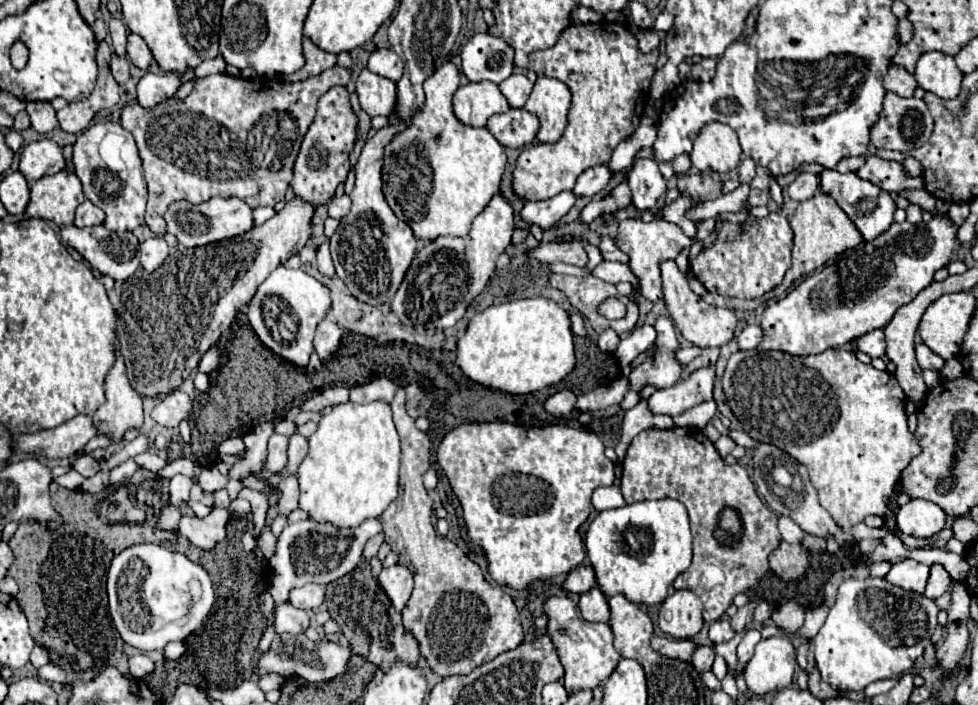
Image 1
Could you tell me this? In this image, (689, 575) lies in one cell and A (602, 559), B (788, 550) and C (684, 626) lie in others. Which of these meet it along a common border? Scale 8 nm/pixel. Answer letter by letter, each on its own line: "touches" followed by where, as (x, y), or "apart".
A: touches (689, 526)
B: touches (771, 552)
C: touches (696, 595)

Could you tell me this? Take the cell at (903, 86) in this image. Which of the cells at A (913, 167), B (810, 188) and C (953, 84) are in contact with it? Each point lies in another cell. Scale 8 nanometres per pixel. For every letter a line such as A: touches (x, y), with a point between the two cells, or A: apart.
A: apart
B: apart
C: touches (915, 80)

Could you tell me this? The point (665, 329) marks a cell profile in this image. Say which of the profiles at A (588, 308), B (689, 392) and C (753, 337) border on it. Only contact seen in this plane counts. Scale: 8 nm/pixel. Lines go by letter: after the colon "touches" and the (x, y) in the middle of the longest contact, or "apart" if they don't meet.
A: apart
B: touches (673, 385)
C: apart

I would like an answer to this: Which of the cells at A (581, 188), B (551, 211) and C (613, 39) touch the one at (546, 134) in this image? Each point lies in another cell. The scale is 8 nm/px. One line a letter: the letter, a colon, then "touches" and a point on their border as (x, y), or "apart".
A: apart
B: apart
C: touches (567, 111)

